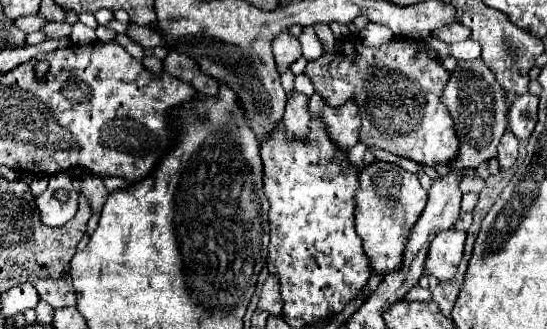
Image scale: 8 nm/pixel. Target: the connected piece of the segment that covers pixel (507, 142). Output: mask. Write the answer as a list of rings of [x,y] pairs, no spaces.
[[[507,130],[501,138],[501,146],[499,146],[499,154],[497,154],[501,170],[509,170],[515,164],[517,156],[519,156],[519,140],[513,138],[513,134],[509,134],[509,130]]]

